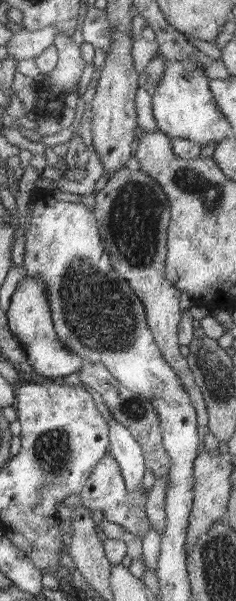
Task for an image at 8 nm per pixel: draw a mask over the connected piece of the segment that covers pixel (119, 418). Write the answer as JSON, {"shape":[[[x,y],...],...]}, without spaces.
{"shape":[[[102,362],[88,363],[83,366],[80,381],[100,396],[101,404],[118,423],[127,427],[136,441],[142,446],[145,467],[154,474],[155,479],[168,477],[171,457],[165,450],[159,415],[155,405],[144,396],[124,387]]]}

